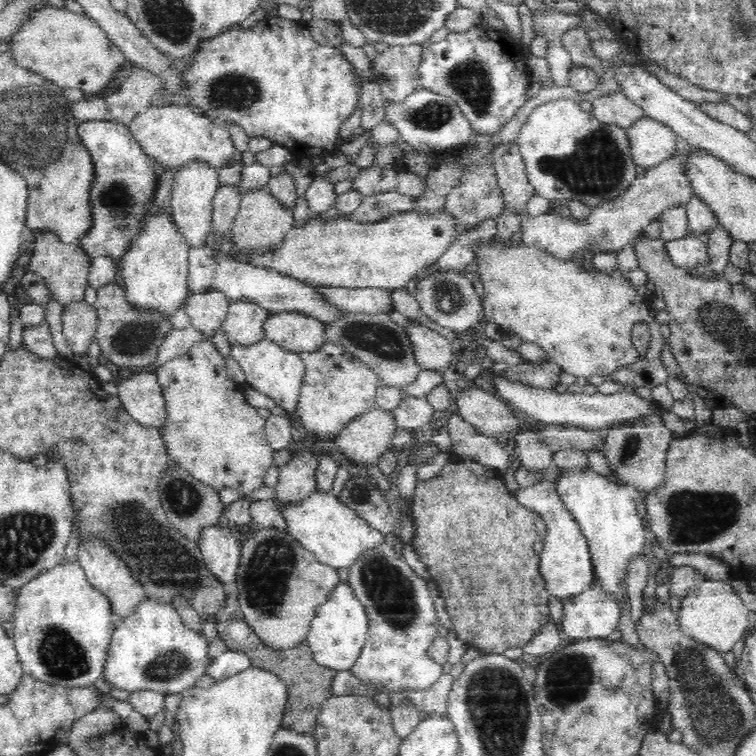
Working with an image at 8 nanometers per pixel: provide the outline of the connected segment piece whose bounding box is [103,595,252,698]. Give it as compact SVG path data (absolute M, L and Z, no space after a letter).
M145 595L131 613L113 623L103 674L110 684L128 692L137 688L152 689L169 698L192 685L227 677L250 665L250 656L236 647L228 647L226 652L214 656L210 664L210 641L202 629L184 623L184 616L170 599Z

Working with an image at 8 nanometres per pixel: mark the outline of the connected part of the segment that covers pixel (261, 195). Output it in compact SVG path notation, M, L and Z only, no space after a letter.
M268 183L246 189L241 196L238 216L231 226L234 241L240 247L266 247L281 241L281 236L294 224L294 207L272 193Z

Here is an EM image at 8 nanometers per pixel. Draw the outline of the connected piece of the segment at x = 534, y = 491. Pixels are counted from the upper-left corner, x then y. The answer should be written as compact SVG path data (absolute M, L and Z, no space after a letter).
M540 478L533 485L519 489L516 497L532 515L544 522L546 536L543 539L543 550L539 554L540 572L547 591L563 599L584 592L597 576L588 537L584 535L584 529L551 482L548 478Z

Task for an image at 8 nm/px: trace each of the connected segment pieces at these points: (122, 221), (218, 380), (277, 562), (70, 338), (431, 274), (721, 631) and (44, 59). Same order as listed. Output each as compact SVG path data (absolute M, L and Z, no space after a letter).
M104 118L82 119L77 121L76 128L94 158L97 174L92 189L94 228L79 244L90 257L108 253L118 261L137 231L137 218L143 206L154 198L158 173L154 170L152 157L144 151L126 123Z
M198 342L186 354L156 366L155 374L162 386L171 417L168 427L161 431L170 460L188 469L192 476L216 491L231 487L236 488L242 497L246 497L262 486L265 474L273 465L275 449L268 443L264 432L265 419L256 413L256 408L246 402L237 383L228 377L223 357L216 347L207 342Z
M258 527L253 536L242 542L240 547L241 553L234 581L237 584L237 601L246 622L250 622L252 630L269 647L280 651L296 648L297 644L306 640L316 608L323 603L329 590L339 581L337 568L320 561L314 552L304 547L284 529Z
M80 299L64 303L61 311L61 333L66 346L73 356L82 358L95 336L98 320L96 305Z
M432 261L419 268L414 275L414 297L424 314L443 327L459 331L483 321L483 301L470 277L455 269L444 270L440 262Z
M699 578L681 598L677 611L680 630L696 643L706 645L718 654L730 652L742 638L748 622L748 608L735 592L734 582Z
M47 2L29 11L24 11L21 19L15 24L12 36L8 38L8 53L13 62L20 68L33 72L60 88L80 88L86 95L101 94L116 84L115 70L120 63L127 63L125 54L107 36L101 26L88 15L74 13L61 7L55 7Z

